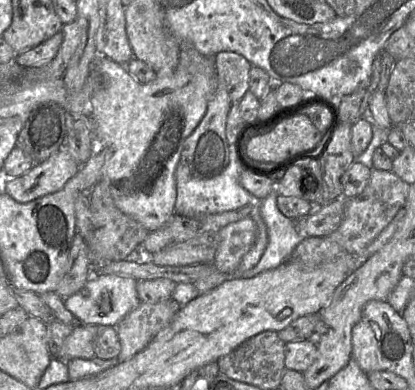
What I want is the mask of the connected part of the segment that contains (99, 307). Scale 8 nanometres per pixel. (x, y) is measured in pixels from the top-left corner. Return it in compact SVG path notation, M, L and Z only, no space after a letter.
M93 274L79 292L64 299L64 306L84 325L116 326L140 303L137 280L109 274Z

